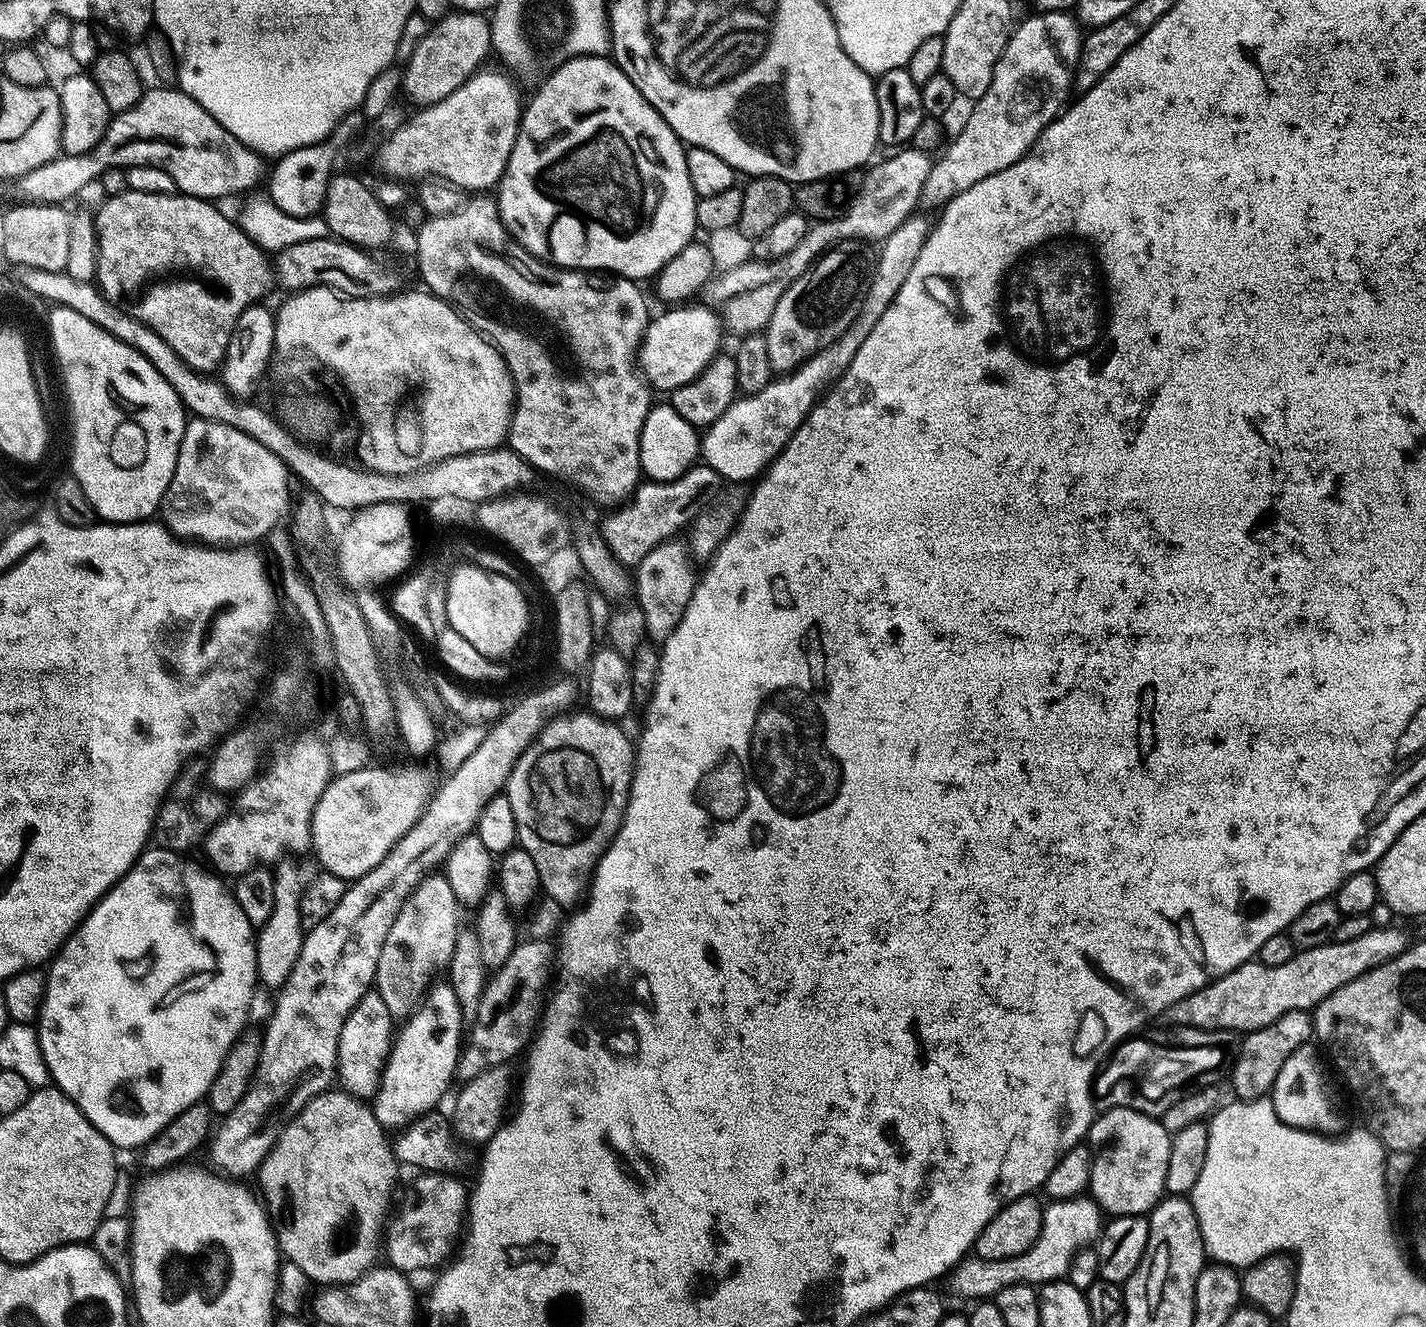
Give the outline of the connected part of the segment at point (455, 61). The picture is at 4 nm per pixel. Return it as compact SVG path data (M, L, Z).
M454 10L429 28L432 29L413 46L404 68L403 99L409 105L416 104L412 106L442 102L483 65L482 60L492 50L491 23L481 13Z

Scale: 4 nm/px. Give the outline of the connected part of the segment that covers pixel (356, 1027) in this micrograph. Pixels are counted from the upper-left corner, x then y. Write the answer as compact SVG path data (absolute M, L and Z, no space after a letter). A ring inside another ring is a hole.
M375 990L368 991L350 1010L346 1022L342 1026L342 1034L338 1038L338 1076L344 1084L343 1091L361 1098L376 1095L380 1085L380 1076L384 1072L384 1062L388 1059L388 1051L394 1039L394 1017L386 1008L382 995Z

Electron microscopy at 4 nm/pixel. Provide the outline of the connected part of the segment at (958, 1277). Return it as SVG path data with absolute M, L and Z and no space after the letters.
M1087 1195L1073 1197L1072 1200L1052 1200L1045 1207L1042 1218L1042 1230L1040 1237L1022 1254L1018 1254L1009 1260L983 1260L978 1255L972 1254L960 1261L951 1273L952 1288L960 1296L980 1296L976 1298L995 1298L999 1292L1006 1290L1006 1286L1015 1284L1030 1284L1039 1286L1048 1284L1051 1280L1063 1280L1068 1275L1068 1268L1072 1264L1077 1253L1085 1251L1089 1246L1095 1245L1100 1239L1102 1231L1102 1209L1095 1200Z

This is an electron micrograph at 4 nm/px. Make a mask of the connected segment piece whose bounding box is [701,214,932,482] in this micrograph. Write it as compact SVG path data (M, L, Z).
M920 215L908 216L906 222L881 241L866 299L862 302L858 317L839 338L812 355L810 359L804 360L789 374L775 377L762 390L737 397L722 416L705 429L701 437L703 463L711 466L723 481L750 482L759 477L767 469L770 461L788 444L825 388L839 380L841 374L849 368L859 347L866 342L866 337L874 330L875 323L882 318L890 302L897 296L898 290L901 289L902 283L906 282L907 275L914 268L922 252L932 224Z

